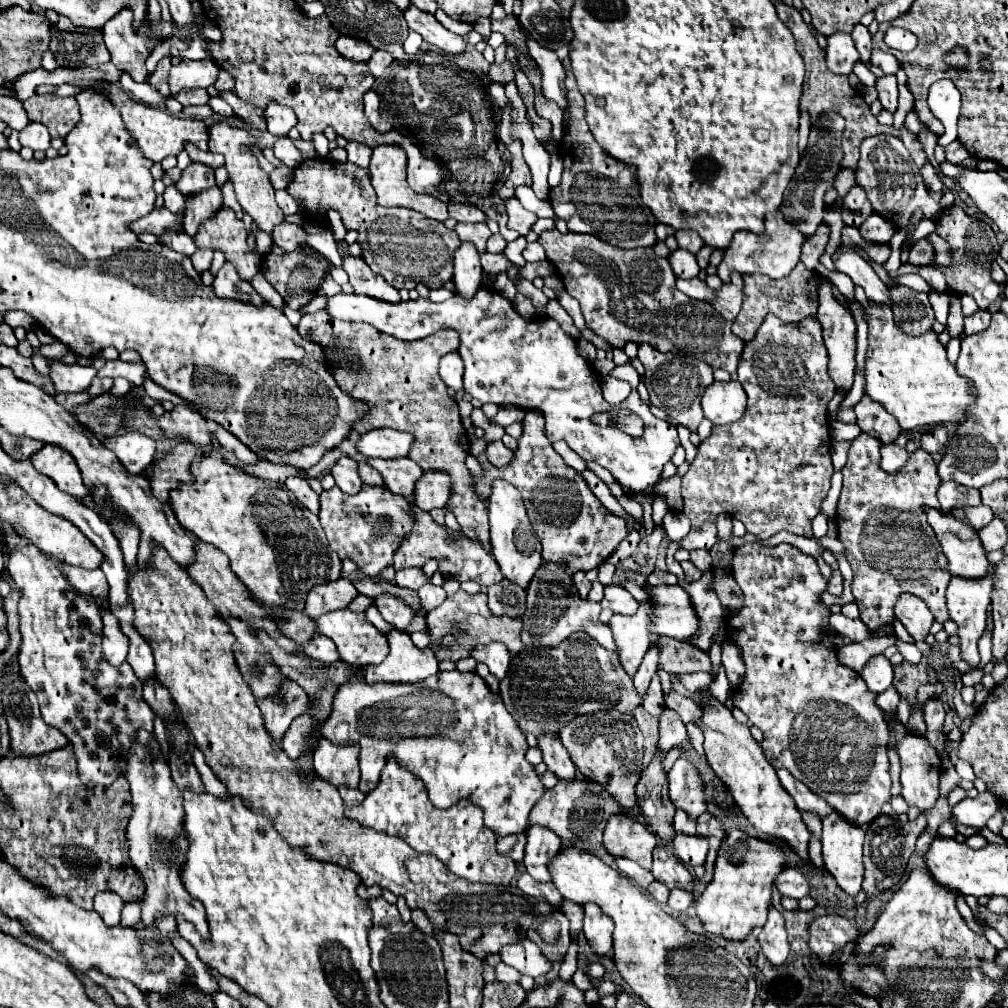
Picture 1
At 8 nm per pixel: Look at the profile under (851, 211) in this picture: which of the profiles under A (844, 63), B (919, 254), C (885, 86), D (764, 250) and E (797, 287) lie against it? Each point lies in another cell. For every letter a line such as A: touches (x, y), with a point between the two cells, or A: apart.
A: apart
B: apart
C: apart
D: apart
E: apart

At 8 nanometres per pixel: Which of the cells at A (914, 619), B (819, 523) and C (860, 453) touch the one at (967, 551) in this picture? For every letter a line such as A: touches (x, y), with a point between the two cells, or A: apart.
A: apart
B: apart
C: touches (936, 537)

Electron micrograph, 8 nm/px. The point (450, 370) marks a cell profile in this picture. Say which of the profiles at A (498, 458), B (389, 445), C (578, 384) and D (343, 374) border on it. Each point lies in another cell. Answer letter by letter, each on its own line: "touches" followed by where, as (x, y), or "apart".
A: apart
B: apart
C: touches (463, 368)
D: touches (438, 367)

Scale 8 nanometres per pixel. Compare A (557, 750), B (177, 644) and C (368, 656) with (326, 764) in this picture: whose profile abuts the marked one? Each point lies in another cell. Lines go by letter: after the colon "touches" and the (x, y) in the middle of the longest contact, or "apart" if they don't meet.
A: apart
B: touches (334, 786)
C: apart

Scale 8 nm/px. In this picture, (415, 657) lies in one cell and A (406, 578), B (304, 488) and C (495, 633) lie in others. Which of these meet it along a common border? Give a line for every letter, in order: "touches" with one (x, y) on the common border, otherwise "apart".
A: apart
B: apart
C: touches (433, 653)

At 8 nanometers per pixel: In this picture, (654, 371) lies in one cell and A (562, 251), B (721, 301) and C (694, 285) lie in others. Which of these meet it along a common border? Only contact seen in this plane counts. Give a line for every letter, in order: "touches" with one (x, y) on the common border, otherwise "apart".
A: touches (660, 351)
B: apart
C: apart

